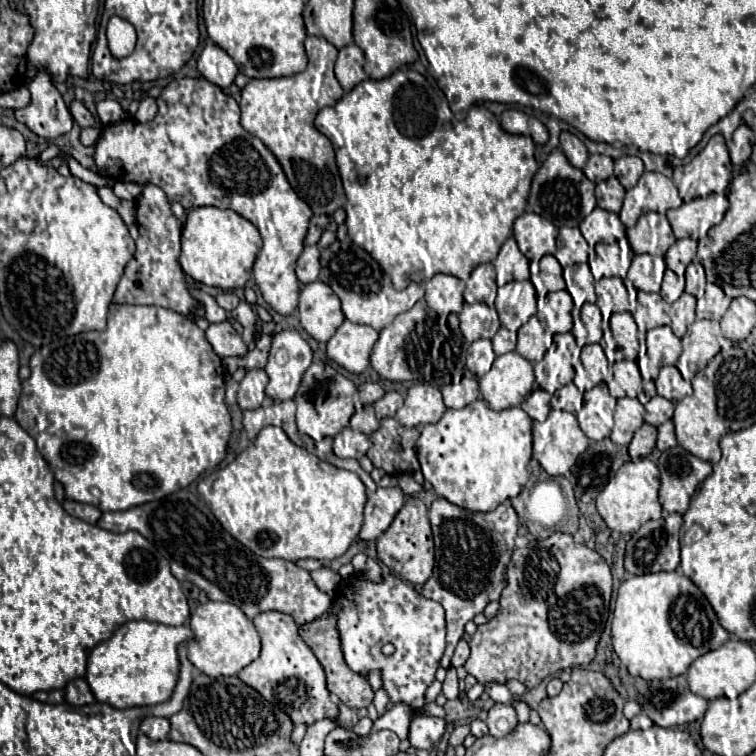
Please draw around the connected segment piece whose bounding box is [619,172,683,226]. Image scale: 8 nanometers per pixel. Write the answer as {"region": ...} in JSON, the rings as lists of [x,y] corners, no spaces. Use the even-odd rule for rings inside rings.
{"region":[[[645,172],[643,178],[639,178],[631,190],[627,190],[619,216],[625,226],[633,226],[641,214],[665,214],[669,208],[679,208],[681,202],[683,200],[679,198],[671,178],[657,172]]]}

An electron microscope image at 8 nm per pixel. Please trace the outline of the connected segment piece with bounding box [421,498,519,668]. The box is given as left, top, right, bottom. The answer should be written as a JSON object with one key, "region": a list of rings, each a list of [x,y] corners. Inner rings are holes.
{"region":[[[437,498],[429,508],[429,520],[435,536],[435,568],[433,576],[423,584],[421,596],[439,602],[445,608],[447,646],[441,658],[441,668],[451,666],[451,654],[463,636],[465,622],[481,614],[487,602],[497,600],[505,588],[505,570],[515,550],[517,514],[511,502],[499,504],[493,512],[471,512],[459,508],[445,498]]]}

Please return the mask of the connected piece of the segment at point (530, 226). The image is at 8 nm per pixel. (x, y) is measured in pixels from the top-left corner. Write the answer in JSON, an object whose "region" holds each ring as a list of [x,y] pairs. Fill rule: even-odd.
{"region":[[[525,212],[515,220],[515,240],[519,244],[519,250],[527,256],[529,269],[531,262],[539,262],[545,254],[555,254],[555,240],[557,240],[557,228],[543,216],[535,212]]]}

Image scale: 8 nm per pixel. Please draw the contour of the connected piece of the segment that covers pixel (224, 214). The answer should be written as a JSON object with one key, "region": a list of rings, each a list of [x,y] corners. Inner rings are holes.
{"region":[[[201,206],[193,208],[187,214],[181,234],[179,264],[193,282],[233,290],[245,286],[245,282],[249,280],[259,248],[261,248],[259,230],[249,220],[245,220],[233,210]]]}

